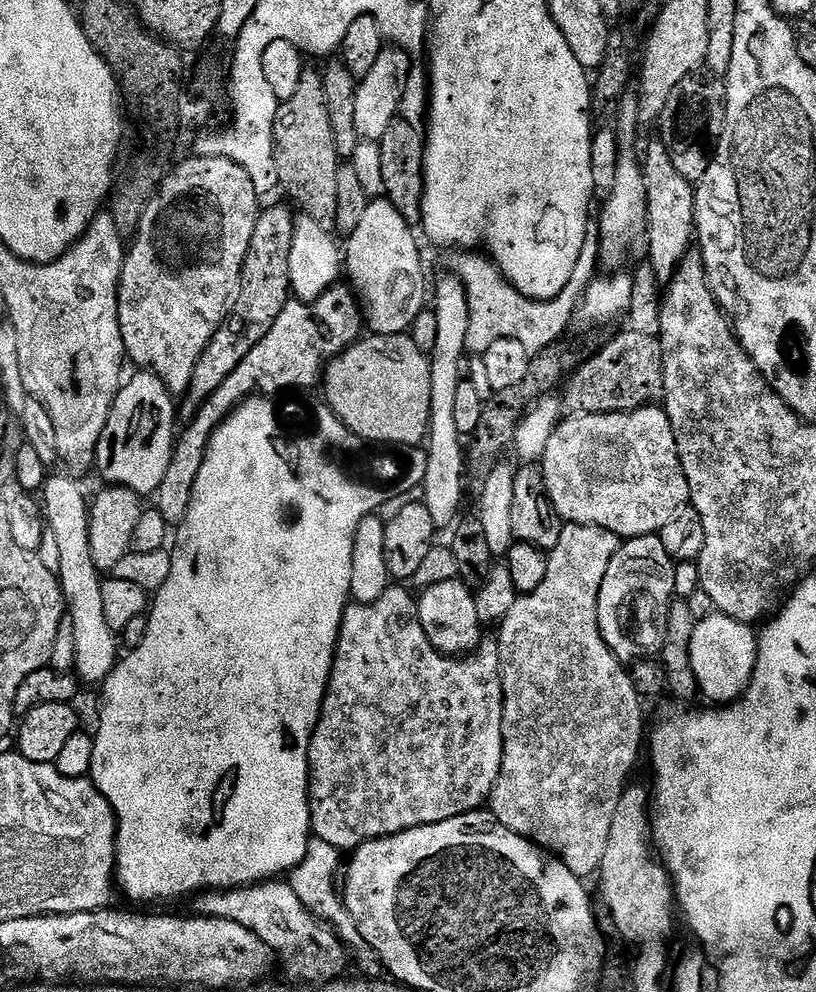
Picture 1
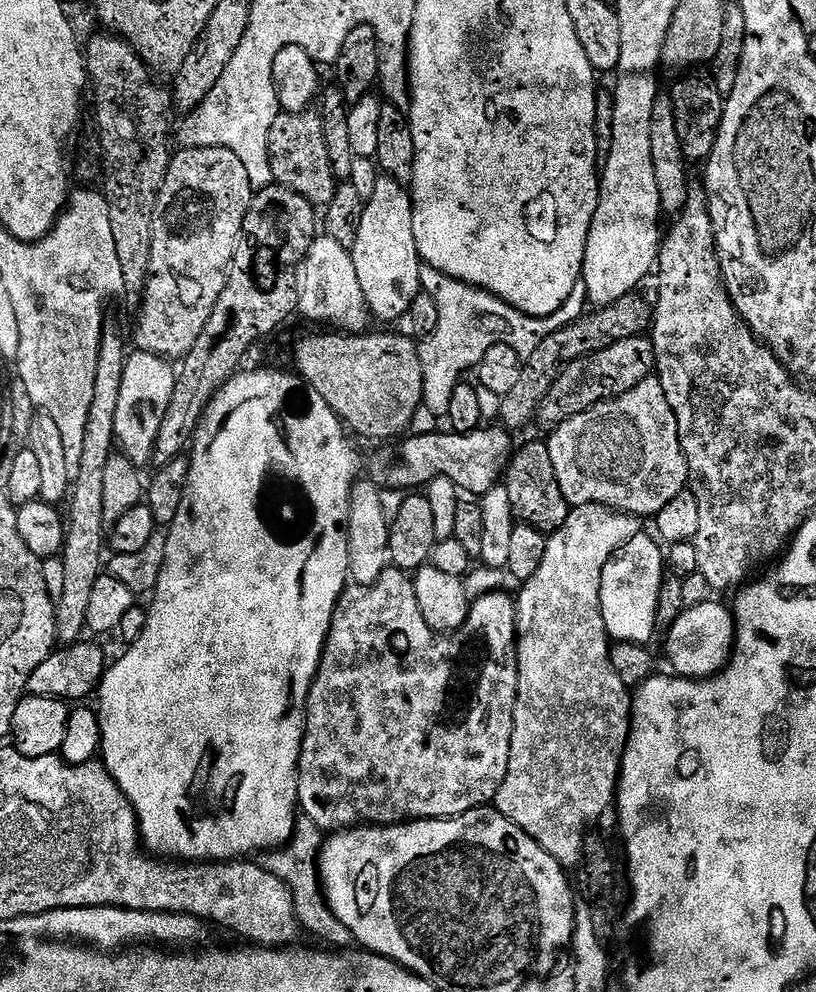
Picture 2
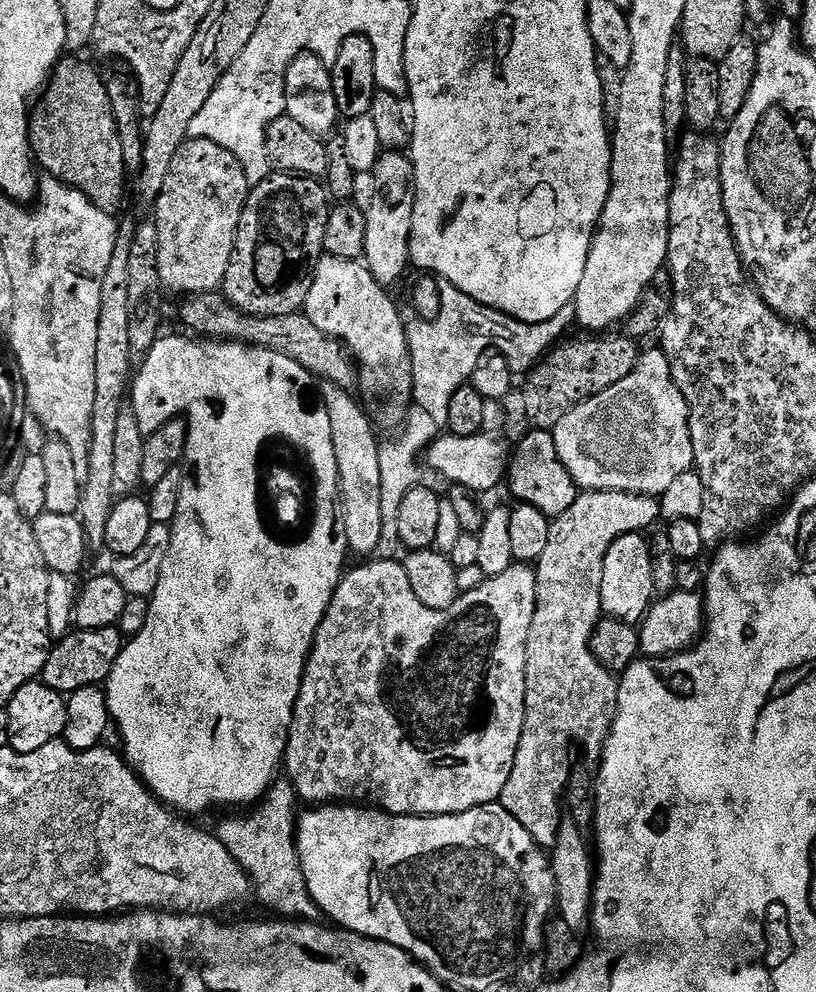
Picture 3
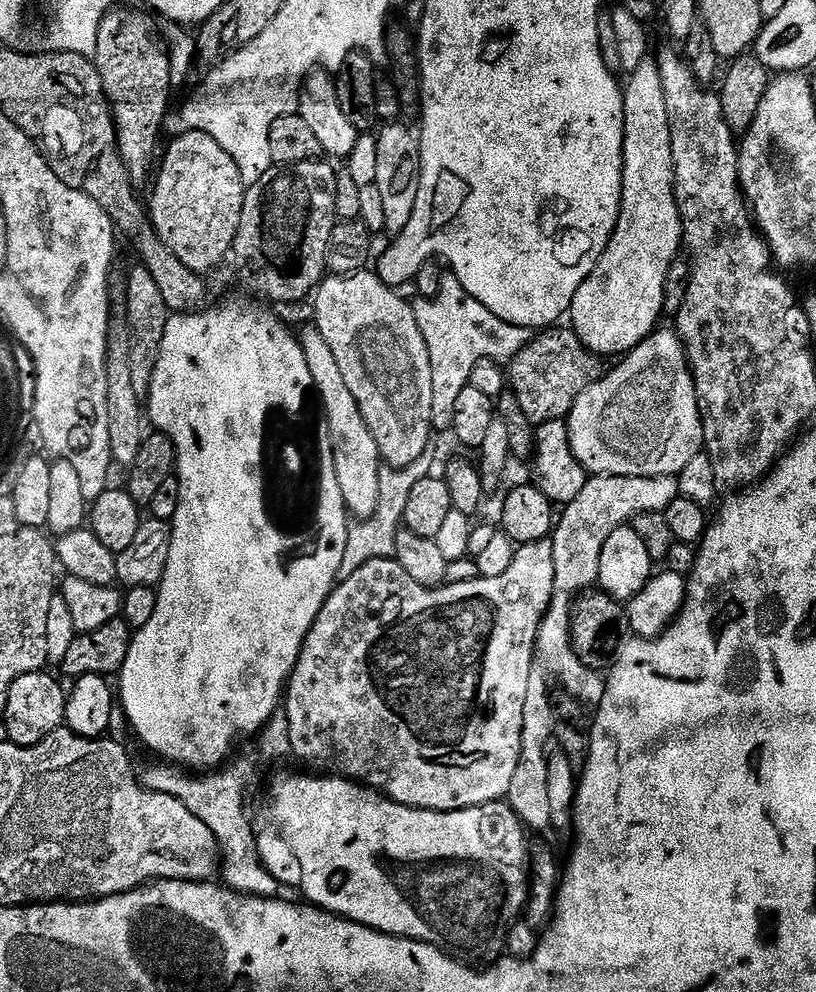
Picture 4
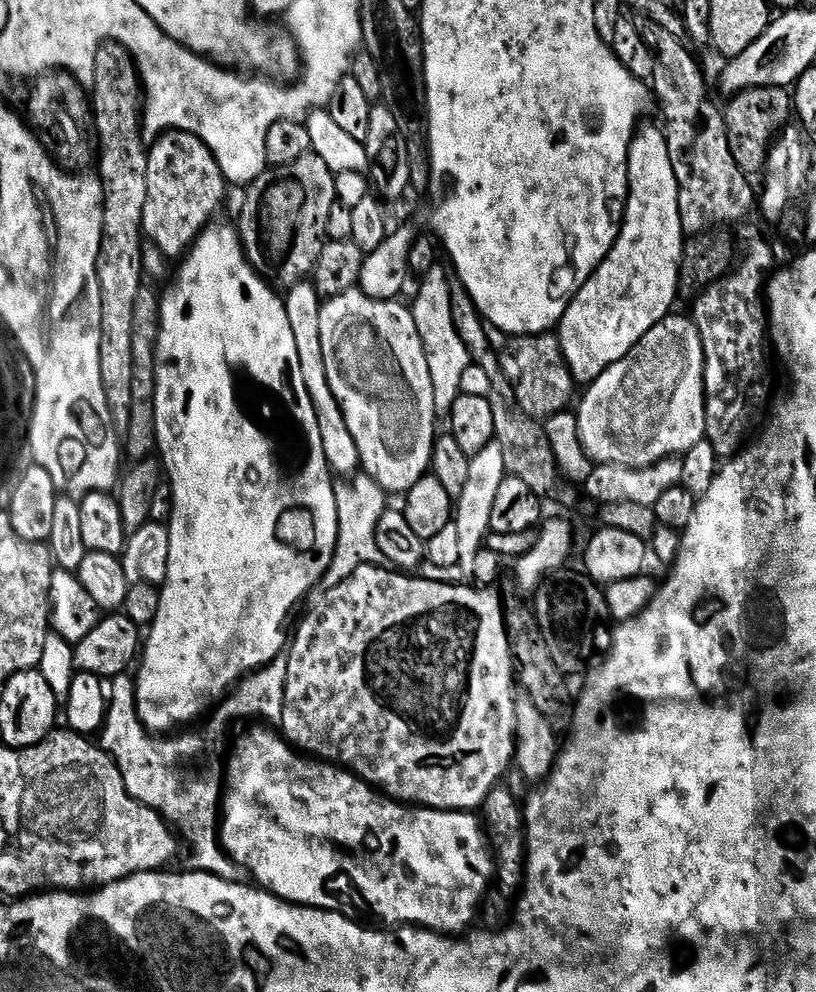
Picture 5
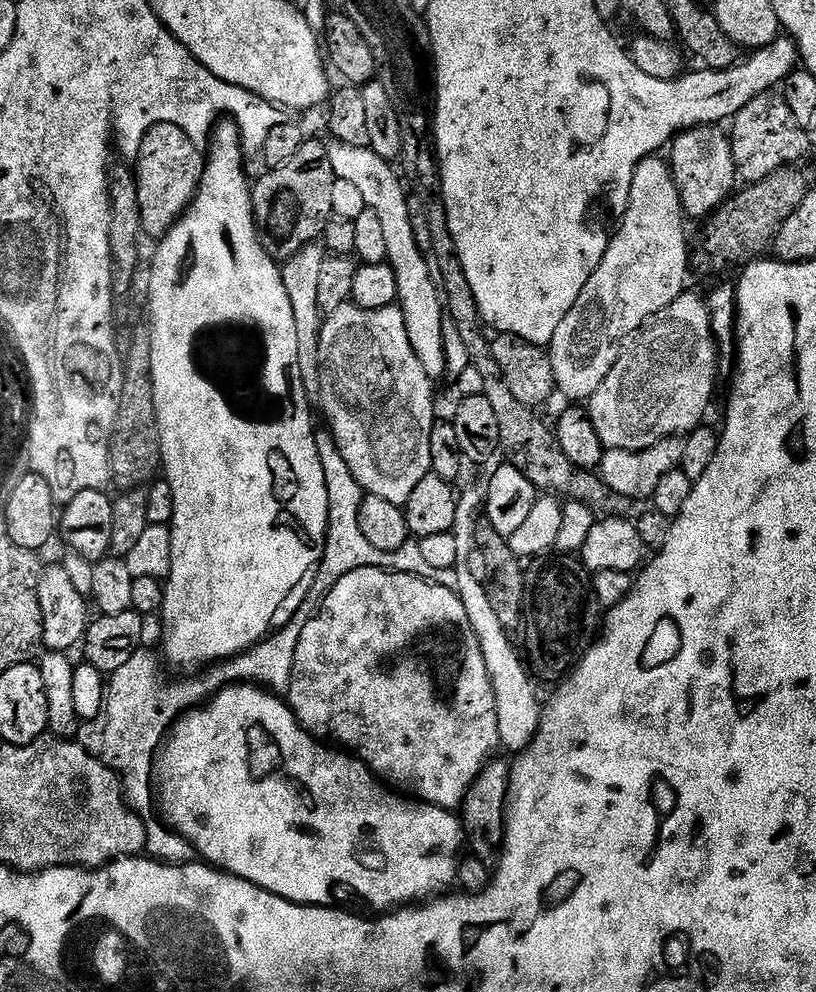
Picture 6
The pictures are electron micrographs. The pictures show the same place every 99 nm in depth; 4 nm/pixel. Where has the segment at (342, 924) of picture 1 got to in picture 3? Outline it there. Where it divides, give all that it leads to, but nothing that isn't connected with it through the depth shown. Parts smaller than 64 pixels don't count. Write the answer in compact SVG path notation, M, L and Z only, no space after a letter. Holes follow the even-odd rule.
M277 778L272 781L268 795L259 801L251 809L249 816L236 814L233 820L224 820L218 829L220 841L234 854L234 858L242 866L242 870L247 874L251 887L254 889L254 896L257 896L266 907L269 913L275 914L280 918L291 918L294 920L310 920L313 922L321 919L320 908L314 902L314 898L308 889L308 883L304 877L304 871L300 868L300 849L296 842L296 829L298 827L298 797L296 787L287 778Z

